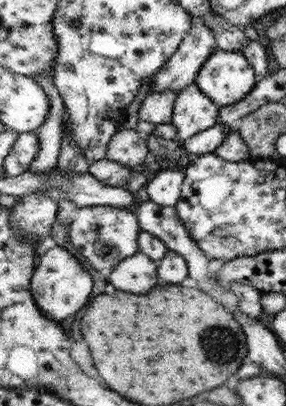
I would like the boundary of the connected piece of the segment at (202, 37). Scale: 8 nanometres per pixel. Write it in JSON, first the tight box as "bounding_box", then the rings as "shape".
{"bounding_box":[151,16,217,93],"shape":[[[192,16],[192,27],[183,43],[177,48],[159,72],[151,80],[151,93],[165,89],[187,88],[199,75],[209,56],[217,49],[215,32],[203,17]]]}

